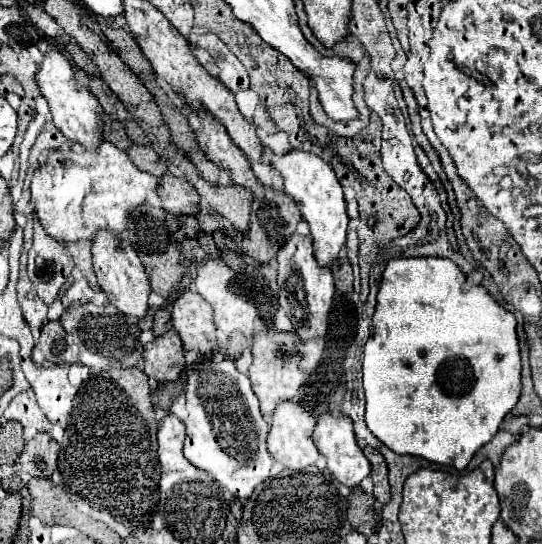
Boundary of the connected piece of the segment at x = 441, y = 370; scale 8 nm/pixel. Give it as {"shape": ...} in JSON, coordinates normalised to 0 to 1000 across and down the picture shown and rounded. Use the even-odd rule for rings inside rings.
{"shape":[[[756,472],[756,476],[723,476],[716,480],[705,520],[697,535],[697,561],[686,583],[686,616],[672,634],[672,719],[675,719],[675,781],[679,789],[727,833],[734,836],[764,836],[779,840],[786,847],[808,851],[808,855],[830,855],[845,866],[860,862],[875,833],[897,818],[919,792],[926,770],[948,752],[948,744],[959,733],[963,700],[963,660],[959,660],[959,634],[952,616],[952,583],[934,572],[926,561],[915,557],[915,550],[889,528],[875,524],[863,535],[852,531],[856,524],[856,502],[830,480],[815,472]]]}

